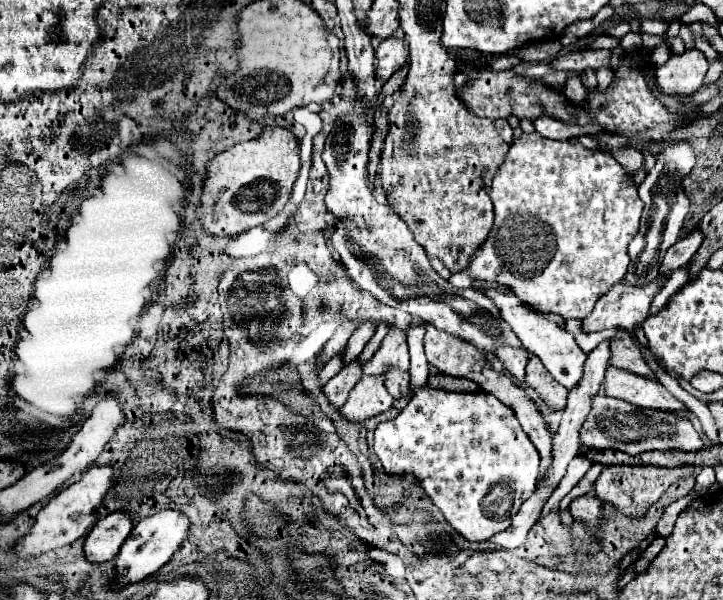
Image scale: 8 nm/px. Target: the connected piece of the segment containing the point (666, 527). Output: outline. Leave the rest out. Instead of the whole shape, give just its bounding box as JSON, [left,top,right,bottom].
[655,493,698,537]

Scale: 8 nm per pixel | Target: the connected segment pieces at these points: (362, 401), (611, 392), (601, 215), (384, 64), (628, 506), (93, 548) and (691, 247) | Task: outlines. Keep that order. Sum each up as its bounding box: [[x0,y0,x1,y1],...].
[[340,376,394,422],[604,368,690,414],[450,132,642,318],[374,38,408,84],[594,464,696,520],[84,512,132,564],[660,228,704,278]]

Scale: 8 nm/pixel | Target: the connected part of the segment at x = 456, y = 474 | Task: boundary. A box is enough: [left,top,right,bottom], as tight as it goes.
[374,386,540,542]

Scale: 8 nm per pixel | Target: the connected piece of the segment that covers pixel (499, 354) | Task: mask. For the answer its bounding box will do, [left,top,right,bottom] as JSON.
[494,346,528,382]

